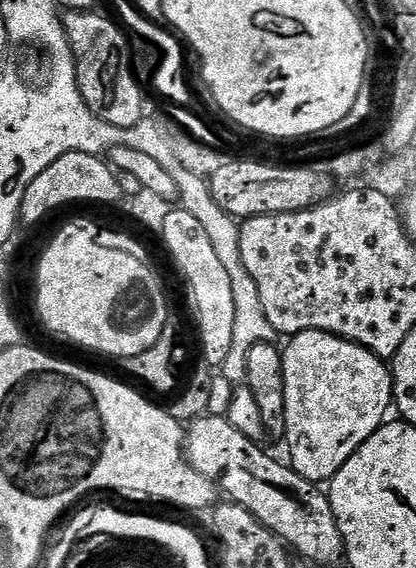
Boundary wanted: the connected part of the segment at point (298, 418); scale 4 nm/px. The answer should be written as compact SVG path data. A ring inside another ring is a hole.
M302 331L290 336L286 343L287 347L282 348L282 353L283 368L285 369L285 425L287 426L285 442L287 442L287 451L291 454L289 465L297 474L305 477L310 483L323 485L337 474L341 469L341 465L345 465L345 461L349 461L349 457L353 457L353 453L357 453L357 449L361 449L361 445L365 445L365 441L369 441L369 437L373 437L373 433L377 433L377 429L382 427L388 418L387 410L390 412L393 407L391 369L384 360L379 359L369 349L365 349L348 339L343 339L339 335L330 335L327 331Z

